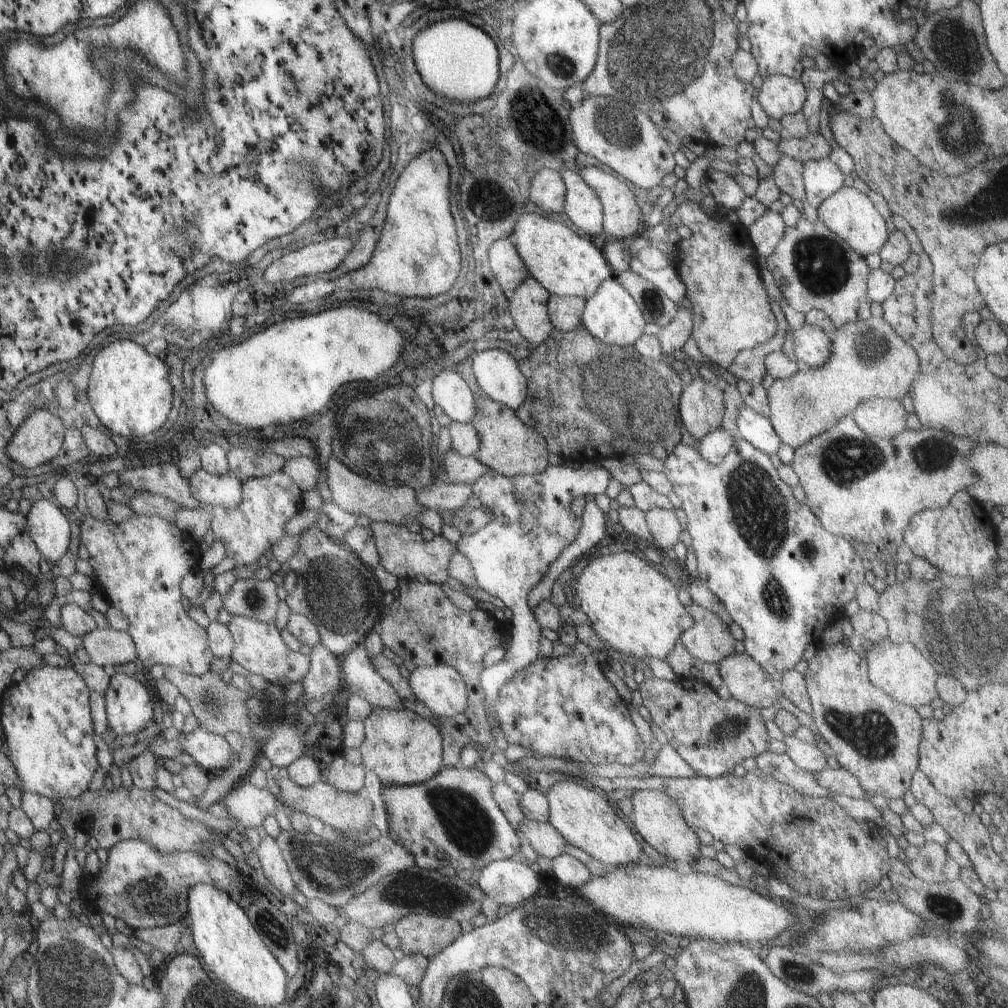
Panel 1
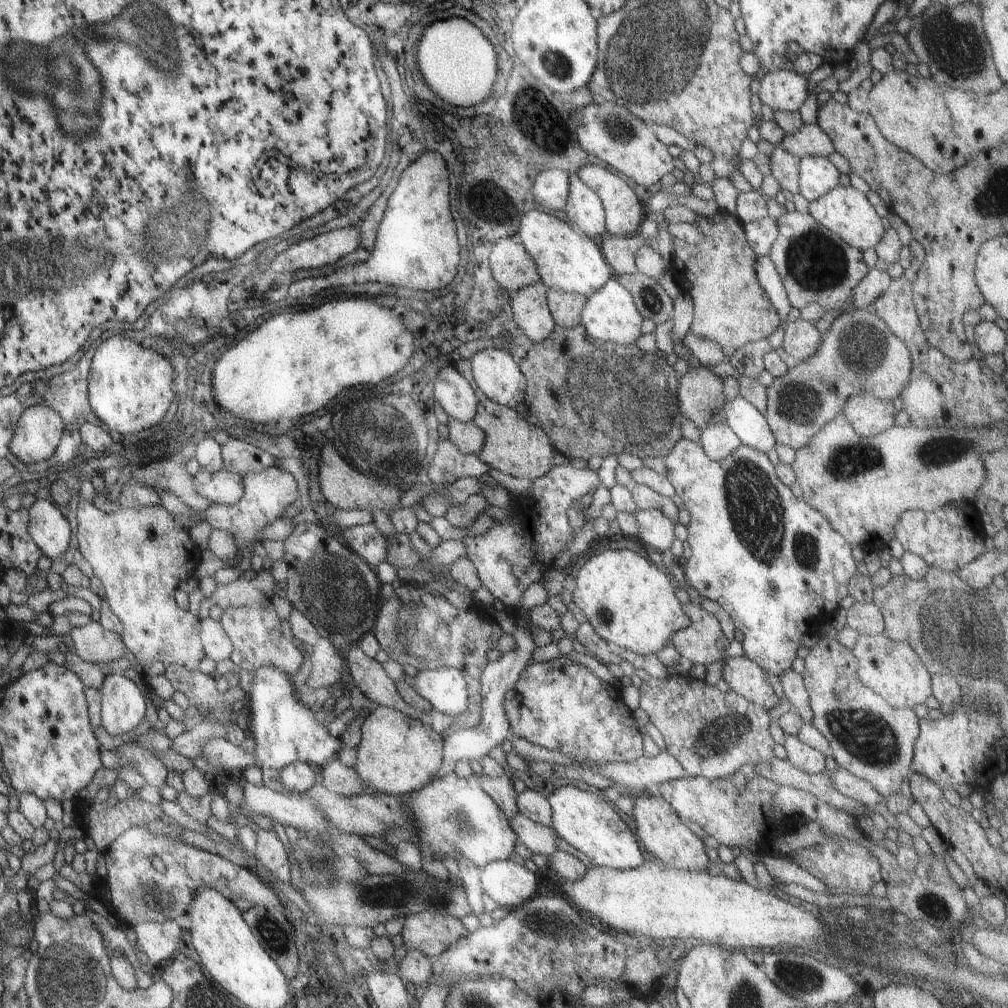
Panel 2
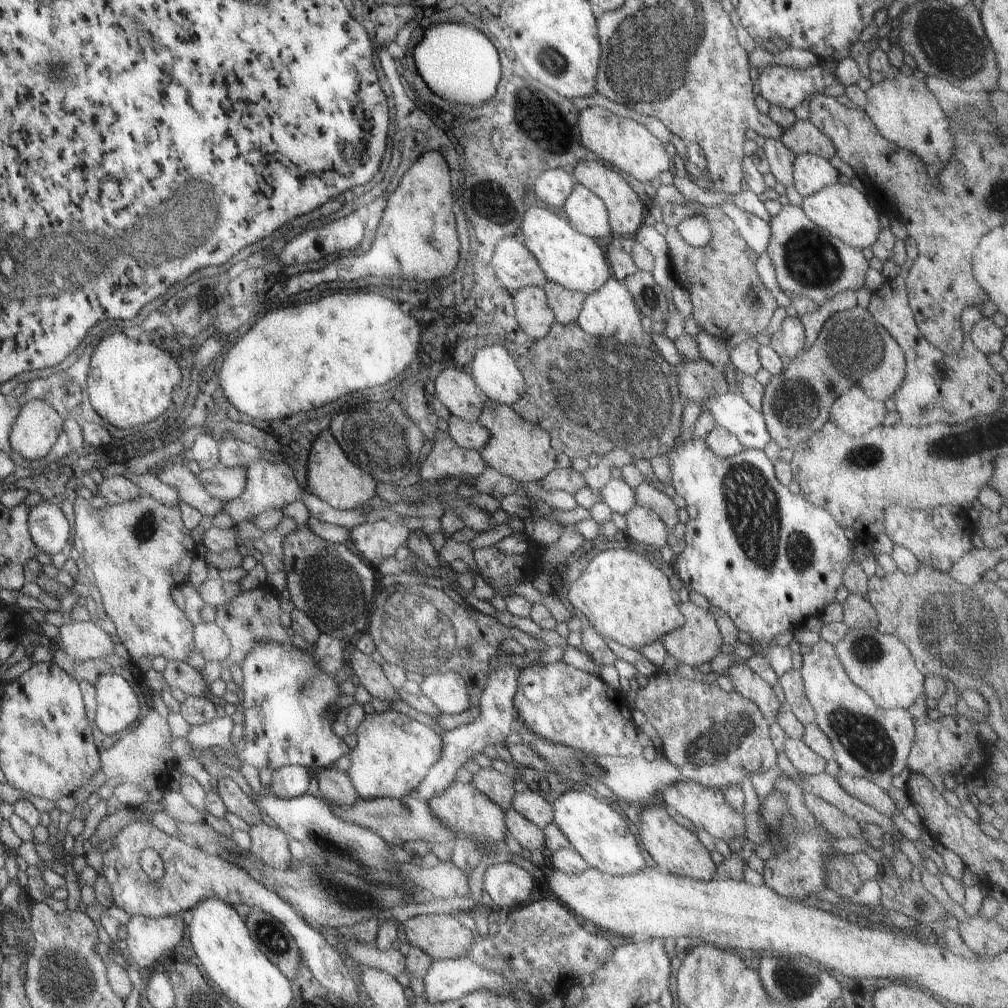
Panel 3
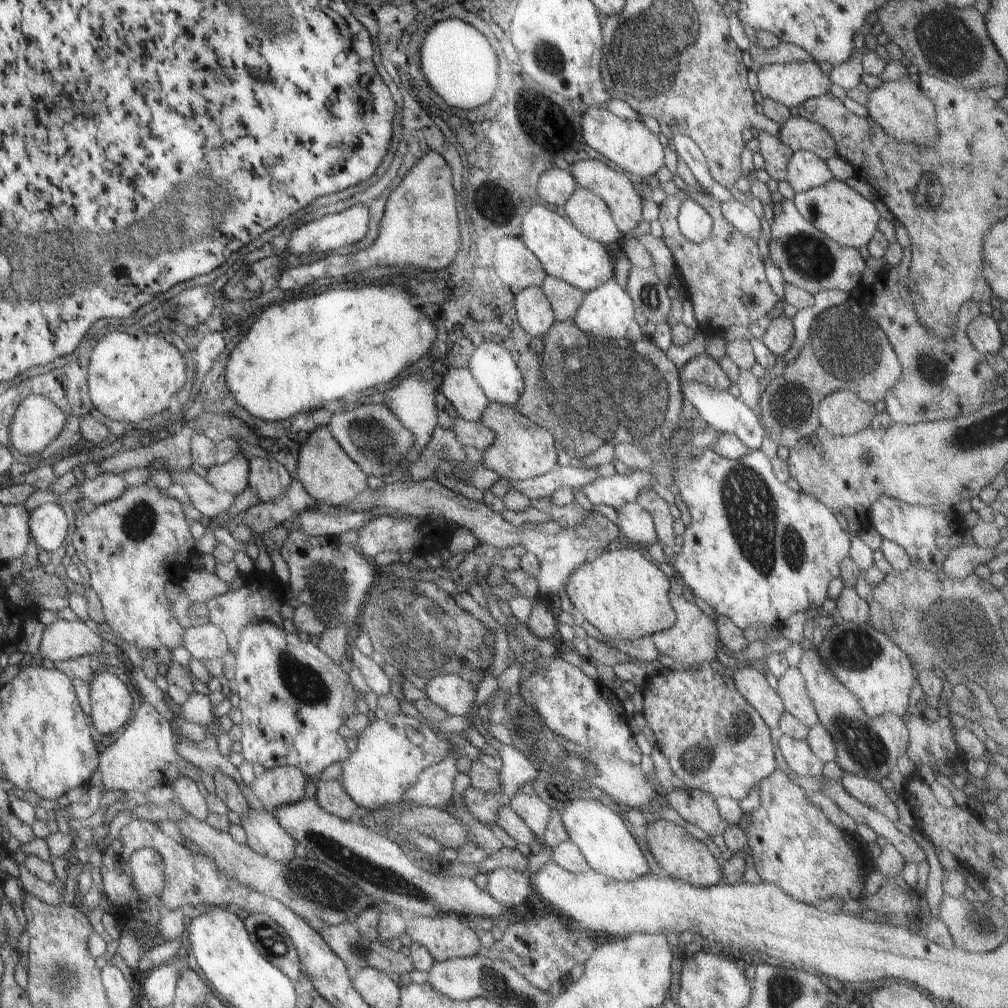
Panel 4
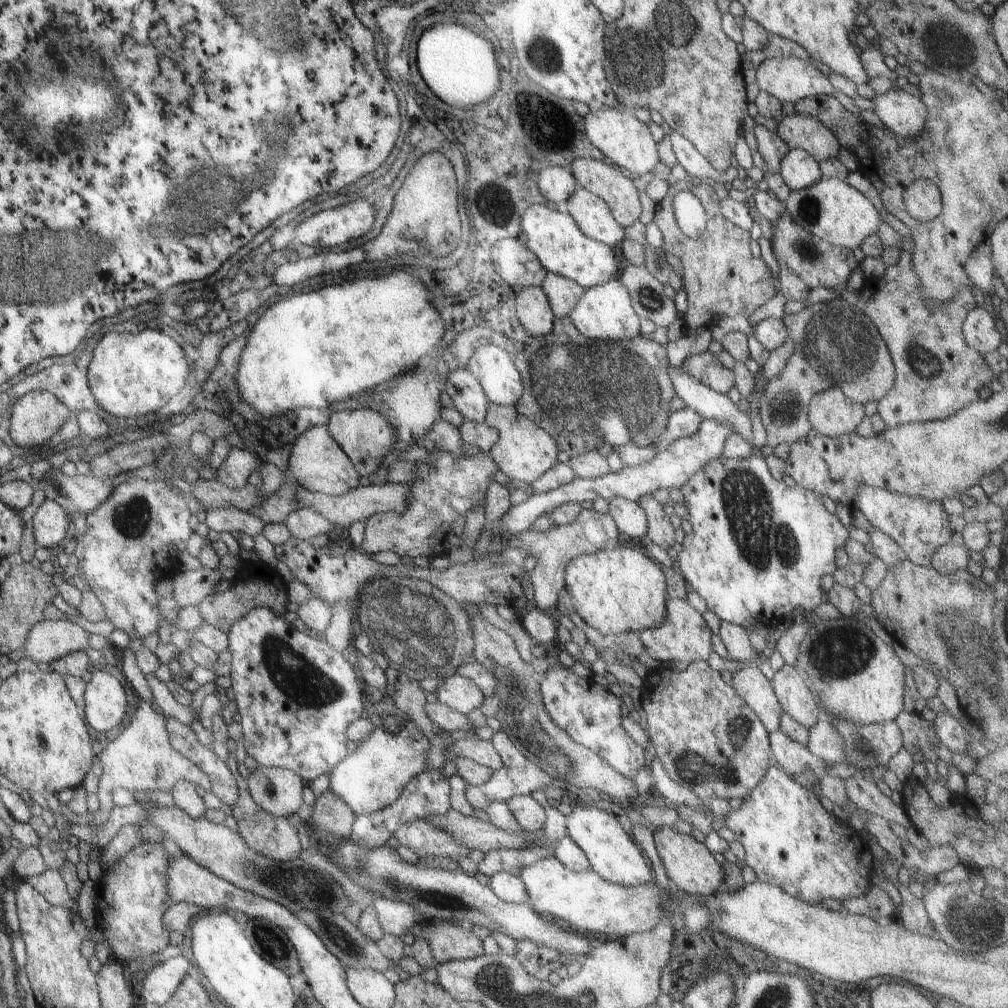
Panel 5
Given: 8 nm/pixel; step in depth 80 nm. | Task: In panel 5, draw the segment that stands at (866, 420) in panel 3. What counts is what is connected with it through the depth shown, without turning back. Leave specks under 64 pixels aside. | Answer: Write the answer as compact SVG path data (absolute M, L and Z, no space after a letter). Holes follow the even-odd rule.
M837 387L812 394L806 408L812 429L836 437L853 433L863 420L863 404L850 401Z

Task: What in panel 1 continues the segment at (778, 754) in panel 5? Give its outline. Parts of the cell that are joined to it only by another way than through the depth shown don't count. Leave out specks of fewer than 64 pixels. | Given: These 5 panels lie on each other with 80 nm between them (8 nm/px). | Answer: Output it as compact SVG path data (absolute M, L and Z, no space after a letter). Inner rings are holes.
M792 734L784 735L782 742L785 745L784 753L801 770L814 773L826 767L826 758L815 744L805 744L797 740Z

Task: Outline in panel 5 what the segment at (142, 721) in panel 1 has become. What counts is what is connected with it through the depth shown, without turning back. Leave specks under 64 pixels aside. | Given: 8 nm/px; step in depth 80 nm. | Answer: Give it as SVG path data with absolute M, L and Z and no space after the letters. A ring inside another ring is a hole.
M93 670L84 693L85 722L98 733L115 731L127 712L127 696L117 679L109 673Z

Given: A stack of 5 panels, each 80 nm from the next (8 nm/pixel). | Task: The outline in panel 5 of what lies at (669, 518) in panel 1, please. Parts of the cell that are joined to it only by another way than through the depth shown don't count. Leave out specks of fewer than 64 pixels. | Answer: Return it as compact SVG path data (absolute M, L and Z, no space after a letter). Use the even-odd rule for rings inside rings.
M611 497L605 504L607 514L614 520L620 536L631 543L645 540L647 519L635 501Z

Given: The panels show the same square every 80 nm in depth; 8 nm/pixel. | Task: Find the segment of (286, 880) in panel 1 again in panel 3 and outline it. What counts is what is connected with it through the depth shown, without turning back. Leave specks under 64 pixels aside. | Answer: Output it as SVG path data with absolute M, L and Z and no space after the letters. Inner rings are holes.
M261 822L250 825L247 833L251 839L249 853L268 867L282 871L288 868L292 858L288 851L289 838L281 829Z

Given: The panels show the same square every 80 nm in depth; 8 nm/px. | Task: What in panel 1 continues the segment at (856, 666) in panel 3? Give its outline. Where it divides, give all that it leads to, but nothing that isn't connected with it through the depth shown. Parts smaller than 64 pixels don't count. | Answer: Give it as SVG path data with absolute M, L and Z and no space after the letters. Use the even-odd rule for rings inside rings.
M886 638L866 646L866 677L869 682L880 688L890 699L916 709L929 704L937 696L936 678L939 676L932 664L920 653L914 644L892 643Z

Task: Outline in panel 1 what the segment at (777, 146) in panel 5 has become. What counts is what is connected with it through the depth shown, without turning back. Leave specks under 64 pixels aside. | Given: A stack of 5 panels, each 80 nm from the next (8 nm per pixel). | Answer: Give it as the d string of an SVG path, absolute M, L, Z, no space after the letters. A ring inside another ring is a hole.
M780 155L779 160L771 169L770 178L773 178L779 192L785 192L795 200L804 200L804 188L801 178L802 162Z

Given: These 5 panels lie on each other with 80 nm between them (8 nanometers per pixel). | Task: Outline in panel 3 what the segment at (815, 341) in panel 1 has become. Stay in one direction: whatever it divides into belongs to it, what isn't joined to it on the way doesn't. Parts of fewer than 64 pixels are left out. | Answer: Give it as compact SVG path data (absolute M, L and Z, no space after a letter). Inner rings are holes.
M785 317L781 325L772 333L771 347L780 357L787 356L789 359L801 354L804 348L804 328L797 317Z

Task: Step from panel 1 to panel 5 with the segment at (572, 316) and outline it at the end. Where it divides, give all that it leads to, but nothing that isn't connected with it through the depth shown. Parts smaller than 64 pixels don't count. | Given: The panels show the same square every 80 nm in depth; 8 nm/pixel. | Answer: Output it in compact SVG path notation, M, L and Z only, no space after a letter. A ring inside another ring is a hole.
M547 272L541 281L540 287L547 297L555 319L568 316L569 311L584 291L584 288L576 282Z

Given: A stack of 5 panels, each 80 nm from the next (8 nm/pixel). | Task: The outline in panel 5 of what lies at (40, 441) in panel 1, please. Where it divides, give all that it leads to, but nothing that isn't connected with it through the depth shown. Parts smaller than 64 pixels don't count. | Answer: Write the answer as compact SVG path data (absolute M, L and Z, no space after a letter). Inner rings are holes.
M29 391L14 403L8 433L18 447L38 447L49 440L68 418L68 407L47 391Z

